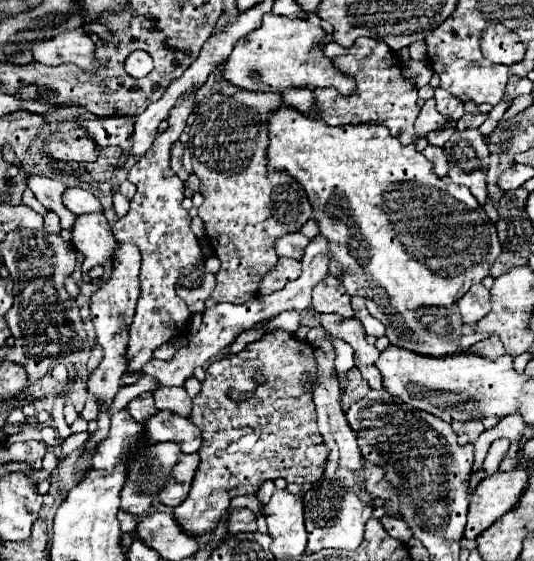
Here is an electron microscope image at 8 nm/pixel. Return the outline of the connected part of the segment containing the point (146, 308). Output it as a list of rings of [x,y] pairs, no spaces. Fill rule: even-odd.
[[[187,93],[169,115],[169,127],[165,133],[157,135],[153,147],[131,167],[129,181],[137,185],[137,193],[131,201],[129,213],[119,219],[111,229],[119,243],[135,243],[141,249],[143,263],[141,263],[141,297],[137,301],[137,313],[129,331],[129,371],[139,371],[151,357],[153,349],[167,343],[169,339],[183,333],[185,323],[189,323],[189,309],[183,299],[175,293],[175,281],[185,265],[201,261],[201,247],[197,237],[193,235],[189,223],[189,213],[181,207],[185,185],[183,181],[171,171],[171,147],[179,141],[179,135],[185,129],[187,117],[195,107],[195,93]]]

